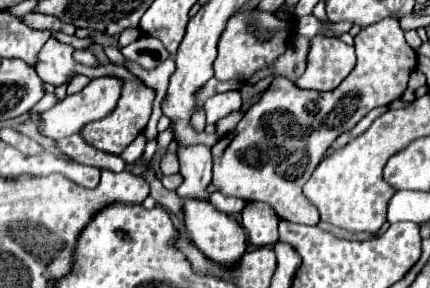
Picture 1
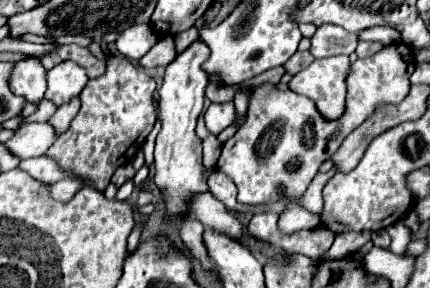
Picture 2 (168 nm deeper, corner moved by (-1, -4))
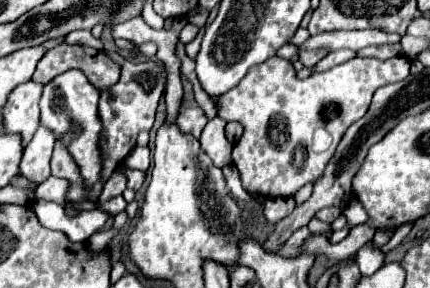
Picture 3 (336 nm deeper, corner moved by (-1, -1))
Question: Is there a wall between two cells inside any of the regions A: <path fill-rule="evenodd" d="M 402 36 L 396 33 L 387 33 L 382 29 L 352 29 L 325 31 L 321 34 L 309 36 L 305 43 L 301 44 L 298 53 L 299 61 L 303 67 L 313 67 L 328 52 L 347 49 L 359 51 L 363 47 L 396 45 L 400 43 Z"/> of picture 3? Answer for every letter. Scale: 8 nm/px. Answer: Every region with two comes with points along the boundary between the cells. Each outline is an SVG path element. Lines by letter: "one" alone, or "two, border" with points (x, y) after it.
A: two, border (300, 50), (322, 48), (327, 52)

